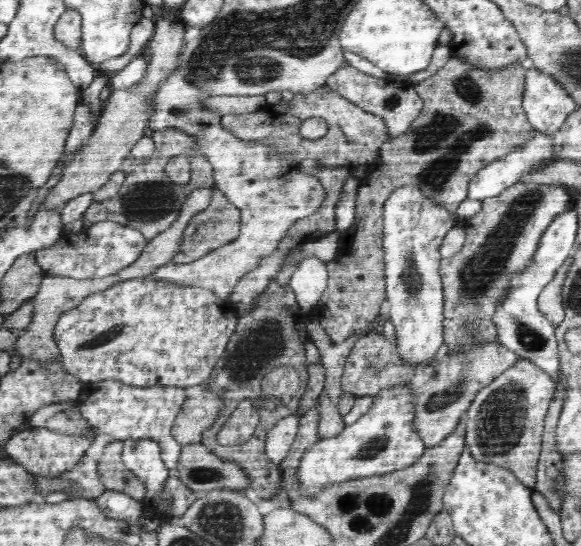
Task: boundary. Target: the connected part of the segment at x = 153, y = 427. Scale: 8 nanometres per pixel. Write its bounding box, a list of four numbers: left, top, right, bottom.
[77,379,187,472]

